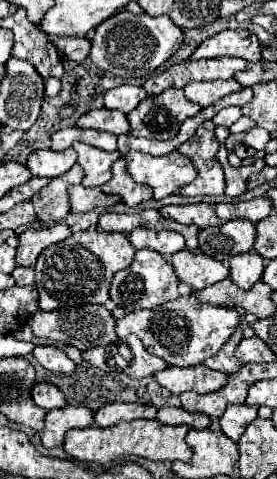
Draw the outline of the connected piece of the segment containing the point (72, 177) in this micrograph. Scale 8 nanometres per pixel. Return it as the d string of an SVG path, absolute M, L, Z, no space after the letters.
M74 165L70 171L54 177L38 195L34 195L32 205L38 215L38 221L50 223L60 221L70 213L70 201L68 201L68 187L78 185L84 177L84 171Z

